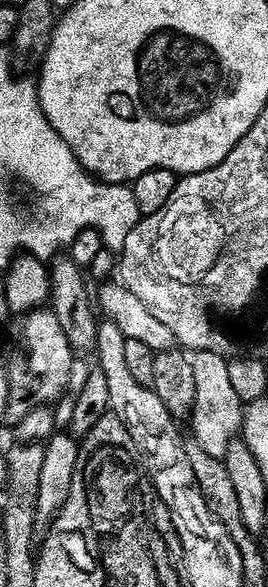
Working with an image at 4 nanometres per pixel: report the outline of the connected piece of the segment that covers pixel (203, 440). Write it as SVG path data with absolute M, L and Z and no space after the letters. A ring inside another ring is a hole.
M196 351L191 356L193 382L197 385L197 396L193 398L193 410L189 417L191 433L205 454L223 458L232 440L236 439L243 423L244 405L237 398L229 382L228 357L213 351Z

